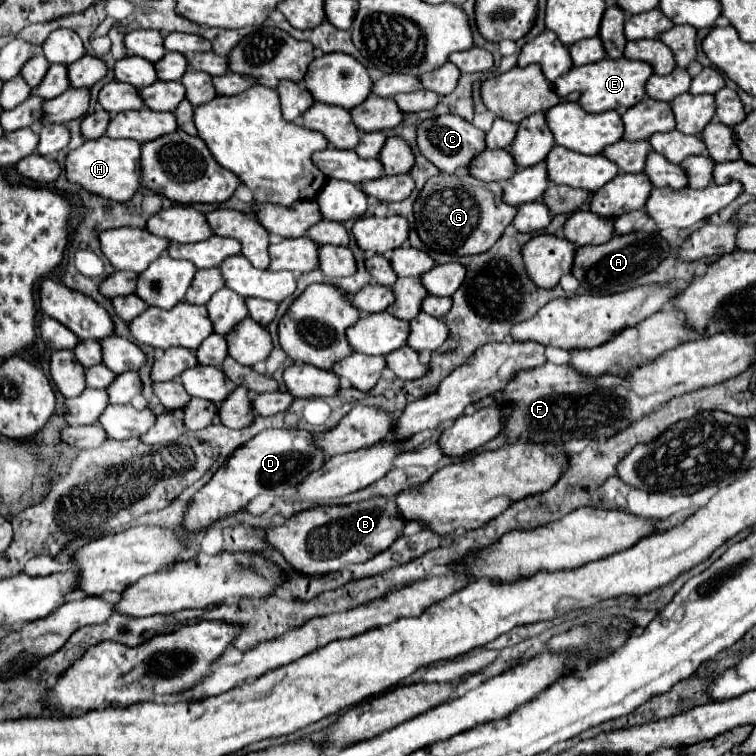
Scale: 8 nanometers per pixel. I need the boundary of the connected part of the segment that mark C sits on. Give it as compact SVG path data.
M447 114L447 116L437 116L431 120L425 120L419 130L417 130L417 146L419 152L431 160L441 172L455 174L457 168L469 168L471 160L485 150L485 132L469 124L467 120Z

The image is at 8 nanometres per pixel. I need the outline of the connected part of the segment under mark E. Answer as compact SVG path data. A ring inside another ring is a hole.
M625 56L619 60L605 58L595 64L571 68L565 76L561 76L553 82L553 88L561 98L565 98L569 92L581 92L579 104L583 110L587 110L591 114L599 114L599 112L607 112L607 110L617 110L619 114L623 114L627 108L635 106L637 102L641 102L645 98L645 84L651 74L653 74L653 68L649 64L627 60Z

